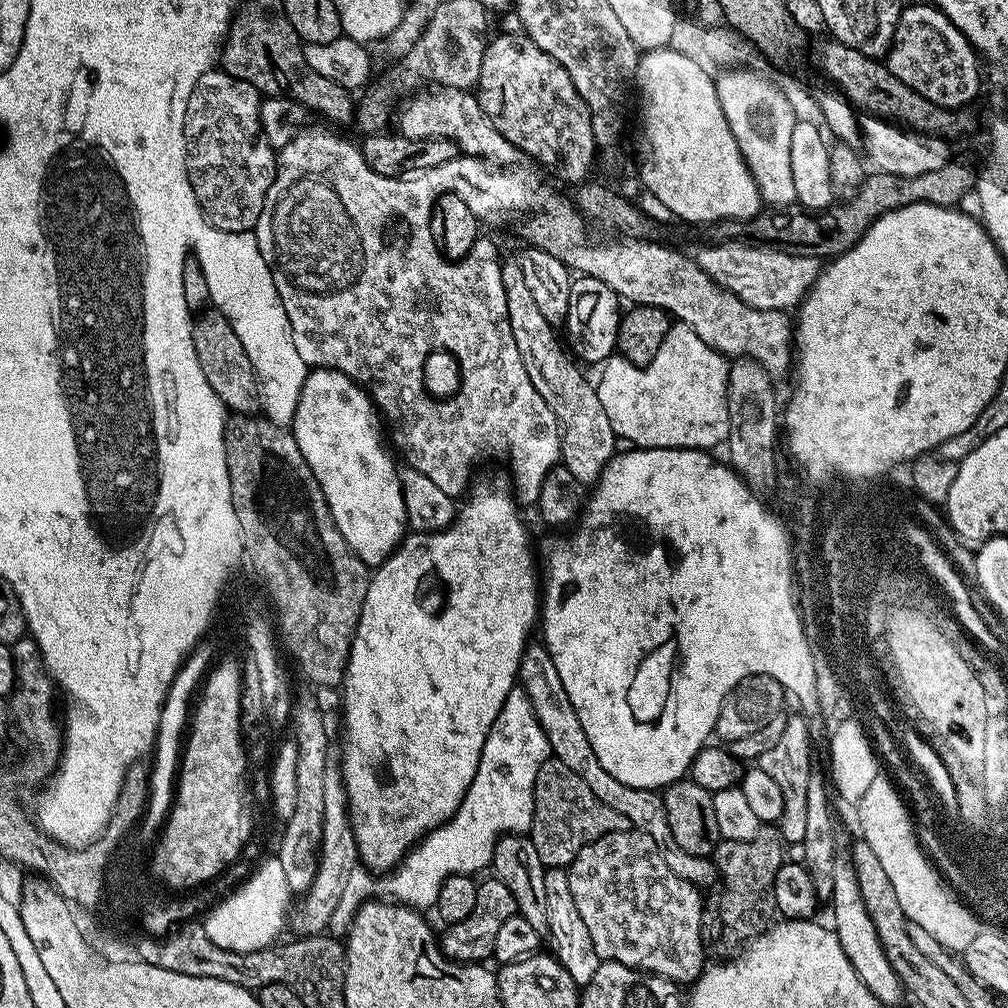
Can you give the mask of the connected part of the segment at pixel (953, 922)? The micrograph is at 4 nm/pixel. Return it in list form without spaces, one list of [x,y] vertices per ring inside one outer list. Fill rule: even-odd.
[[[879,778],[867,787],[858,805],[860,833],[874,850],[875,857],[894,886],[902,914],[908,923],[917,923],[953,954],[963,954],[966,946],[981,935],[981,919],[948,884],[934,867],[929,855],[920,845],[909,805],[899,796],[891,779]]]

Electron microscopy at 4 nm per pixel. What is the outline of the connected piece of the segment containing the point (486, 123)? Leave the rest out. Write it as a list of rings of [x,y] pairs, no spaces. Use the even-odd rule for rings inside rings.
[[[437,87],[436,92],[420,92],[417,96],[412,96],[404,105],[399,105],[398,116],[400,112],[400,128],[399,135],[405,136],[408,140],[433,140],[434,138],[442,138],[443,140],[453,140],[457,149],[465,156],[479,156],[481,160],[495,162],[500,166],[515,165],[516,159],[521,159],[522,153],[514,147],[510,142],[506,142],[506,138],[502,138],[502,134],[498,134],[498,130],[490,122],[488,115],[480,108],[480,103],[476,101],[475,95],[471,91],[462,88],[442,88]]]

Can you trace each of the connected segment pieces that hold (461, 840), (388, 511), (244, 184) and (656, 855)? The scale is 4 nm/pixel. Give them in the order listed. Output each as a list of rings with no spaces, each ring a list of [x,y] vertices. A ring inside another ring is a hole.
[[[519,686],[512,688],[510,694],[506,694],[506,702],[502,702],[502,710],[498,718],[494,718],[494,726],[490,726],[486,746],[482,746],[474,782],[470,782],[470,790],[465,794],[464,801],[458,806],[456,813],[445,824],[428,833],[419,844],[415,844],[404,859],[387,874],[373,872],[371,868],[363,866],[350,870],[350,878],[346,881],[338,907],[334,909],[334,914],[328,923],[327,931],[337,938],[343,937],[348,927],[352,925],[352,918],[357,910],[368,901],[377,898],[387,898],[389,901],[406,904],[409,908],[417,910],[435,909],[438,893],[442,891],[442,882],[446,878],[472,876],[483,868],[487,869],[491,865],[496,843],[502,836],[524,834],[531,829],[534,814],[534,782],[538,778],[538,770],[542,762],[546,762],[549,758],[548,739],[534,714],[534,706],[530,704],[526,690]]]
[[[312,368],[302,386],[290,429],[302,458],[322,486],[342,538],[369,566],[381,564],[396,549],[406,535],[408,522],[398,464],[388,453],[380,424],[382,417],[371,395],[355,380],[333,368]]]
[[[213,70],[198,78],[186,106],[188,177],[207,223],[223,232],[252,232],[276,177],[277,153],[260,125],[261,93],[250,82]]]
[[[611,832],[594,842],[590,842],[572,860],[566,869],[568,881],[570,882],[570,894],[574,894],[574,904],[578,906],[578,914],[582,914],[582,922],[586,922],[586,930],[590,930],[590,942],[594,950],[599,954],[601,960],[613,960],[622,962],[631,968],[637,968],[639,972],[653,972],[655,976],[661,976],[667,980],[676,981],[677,985],[691,985],[706,967],[704,961],[704,900],[700,897],[701,889],[697,885],[686,882],[666,866],[666,858],[658,850],[654,838],[645,832]]]

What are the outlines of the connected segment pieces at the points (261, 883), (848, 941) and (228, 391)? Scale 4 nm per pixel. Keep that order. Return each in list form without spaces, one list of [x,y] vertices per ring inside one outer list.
[[[278,858],[268,860],[257,867],[239,886],[232,888],[224,901],[202,920],[206,934],[214,946],[222,946],[235,952],[257,952],[259,948],[277,943],[284,923],[290,920],[290,893],[282,874],[282,862]]]
[[[837,854],[834,858],[834,890],[830,901],[832,907],[831,927],[836,933],[838,942],[842,942],[842,950],[846,950],[846,958],[850,958],[850,966],[862,978],[866,990],[878,998],[881,1006],[896,1004],[905,999],[905,987],[901,984],[899,975],[895,973],[879,941],[878,931],[874,928],[870,914],[867,913],[866,903],[863,902],[859,890],[858,879],[851,859],[847,855]]]
[[[205,310],[195,317],[190,334],[194,338],[194,350],[198,353],[198,366],[202,366],[202,374],[206,374],[210,390],[218,394],[225,409],[232,414],[255,413],[260,408],[260,383],[242,341],[238,334],[234,334],[234,326],[230,326],[222,313]]]

